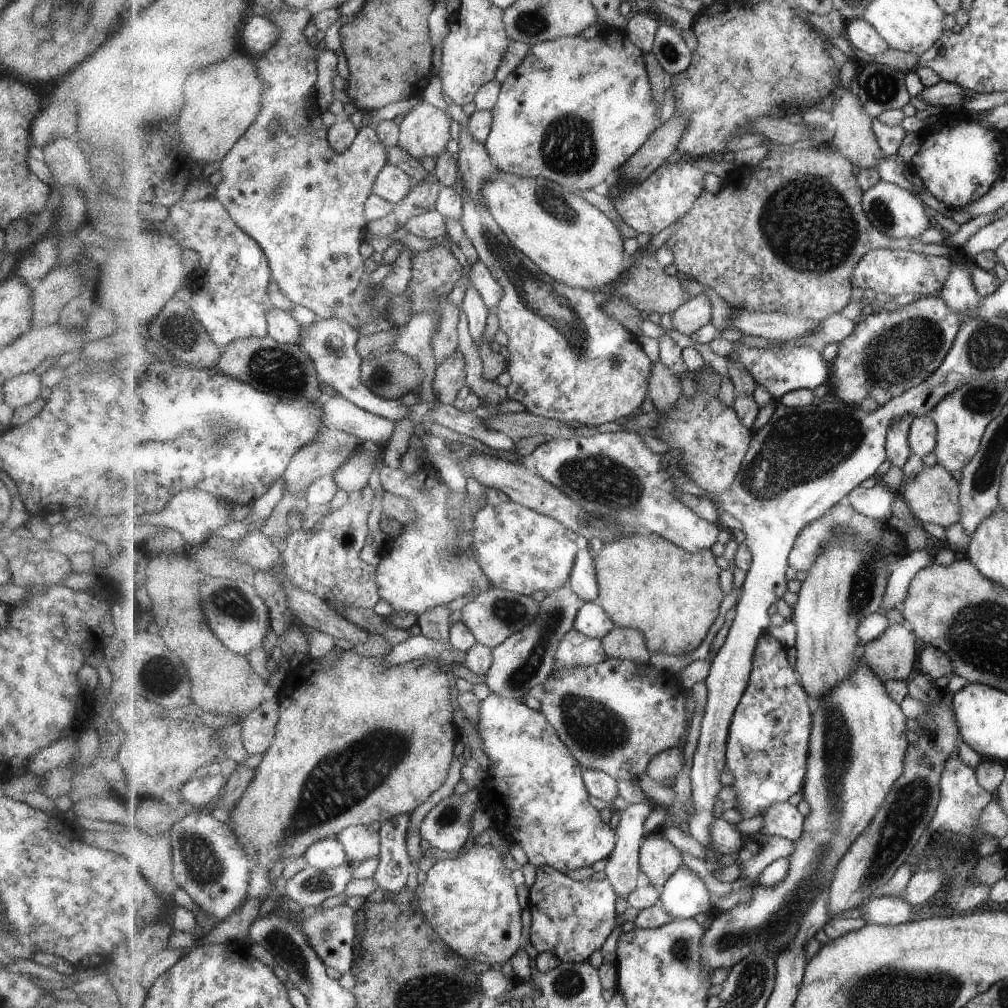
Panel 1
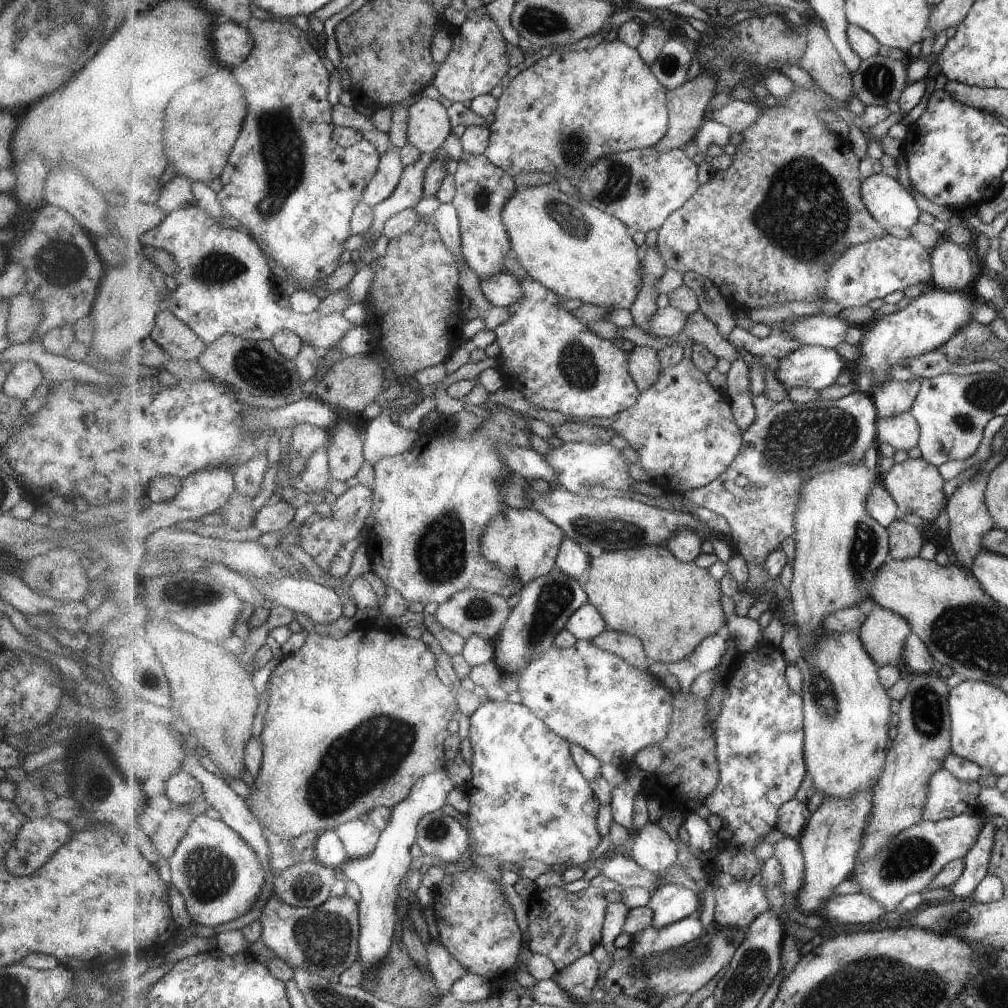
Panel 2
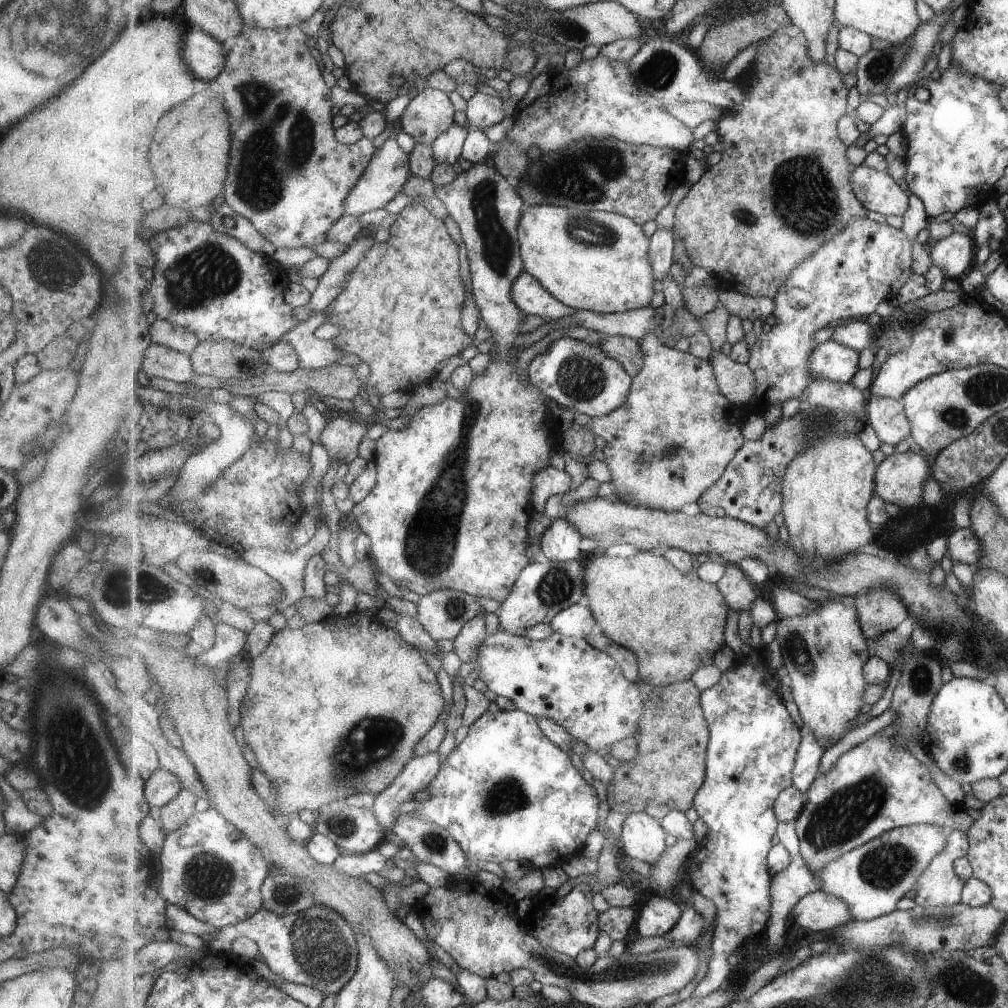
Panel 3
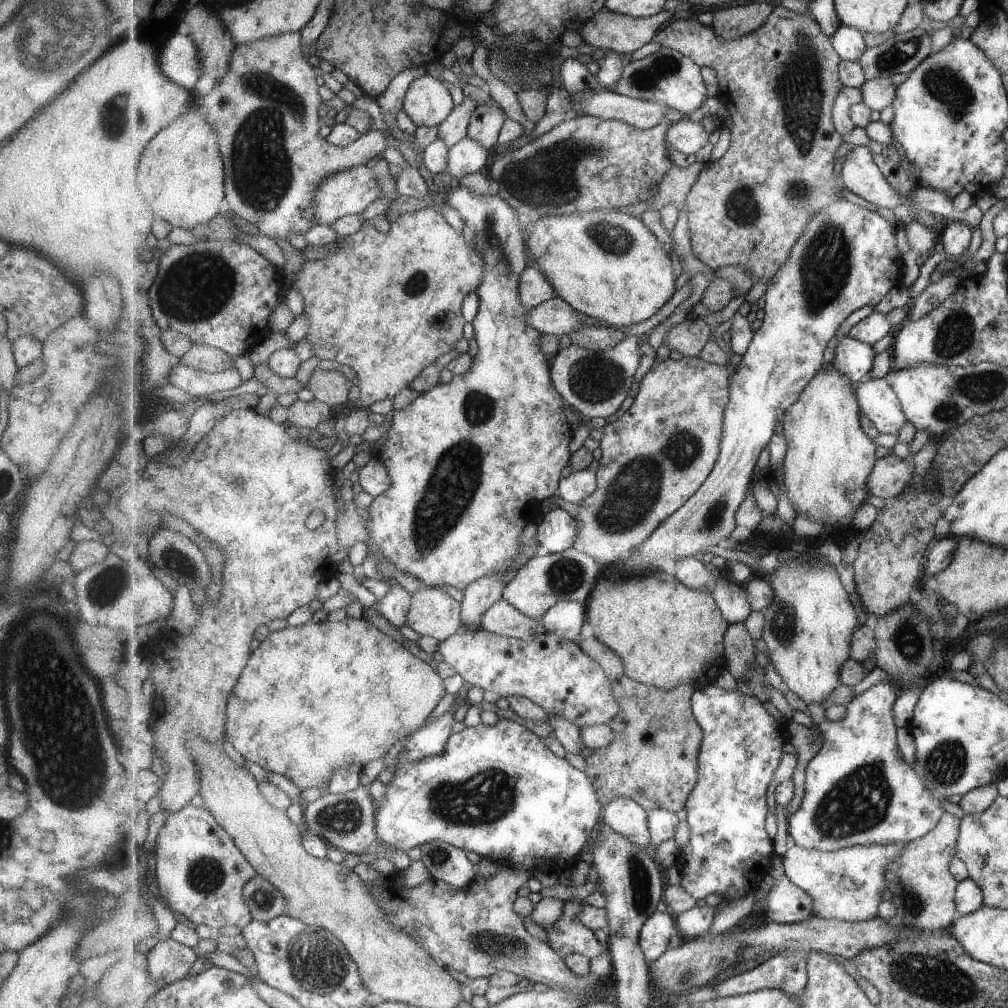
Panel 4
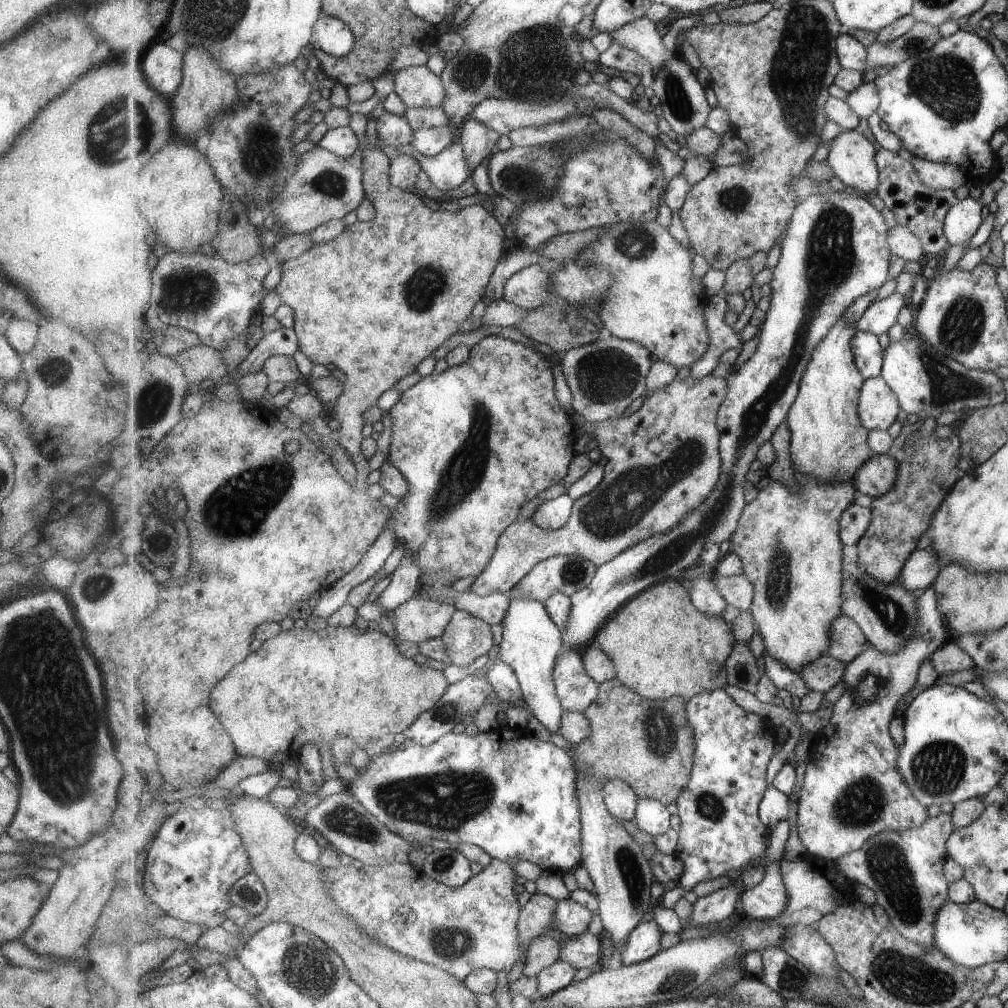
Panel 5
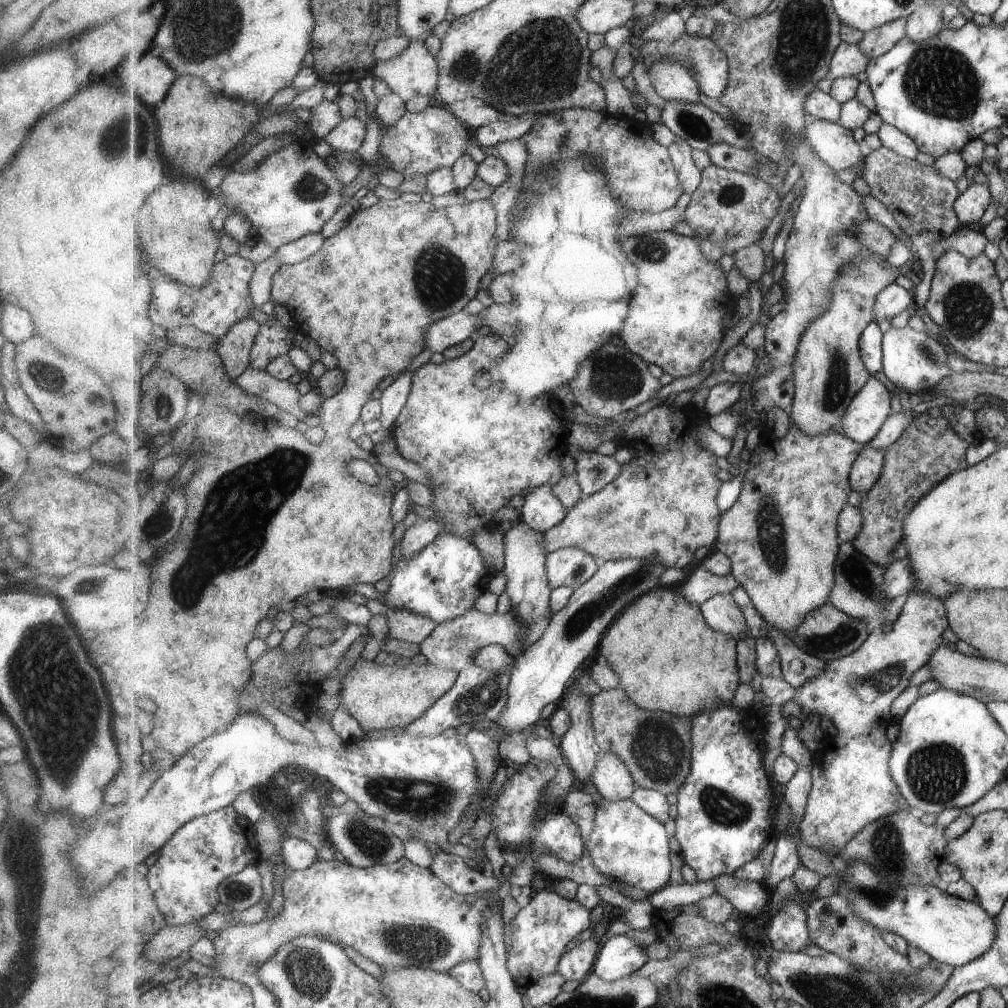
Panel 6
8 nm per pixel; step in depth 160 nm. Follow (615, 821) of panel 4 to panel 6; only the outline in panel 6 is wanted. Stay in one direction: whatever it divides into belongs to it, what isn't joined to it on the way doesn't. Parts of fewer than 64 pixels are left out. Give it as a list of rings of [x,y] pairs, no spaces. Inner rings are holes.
[[[599,751],[592,783],[606,800],[632,798],[637,788],[625,762],[611,752]]]

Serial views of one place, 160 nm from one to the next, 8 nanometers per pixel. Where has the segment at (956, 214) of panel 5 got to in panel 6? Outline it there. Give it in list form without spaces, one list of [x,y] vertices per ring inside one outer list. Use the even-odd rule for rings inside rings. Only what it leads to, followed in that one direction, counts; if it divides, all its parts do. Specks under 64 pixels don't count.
[[[970,182],[967,190],[955,201],[954,211],[960,224],[978,226],[985,210],[991,206],[991,190],[988,185]]]

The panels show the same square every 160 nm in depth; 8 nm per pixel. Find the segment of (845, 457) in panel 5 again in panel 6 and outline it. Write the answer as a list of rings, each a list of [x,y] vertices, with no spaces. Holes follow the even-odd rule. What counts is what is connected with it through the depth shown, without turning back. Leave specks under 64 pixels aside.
[[[865,248],[859,257],[854,257],[843,269],[838,284],[834,287],[832,305],[822,315],[812,322],[800,342],[794,367],[796,382],[796,397],[791,413],[791,424],[797,425],[809,437],[817,437],[823,433],[843,433],[844,418],[848,413],[851,401],[856,394],[869,382],[872,374],[867,370],[860,353],[860,338],[865,329],[875,320],[874,313],[878,294],[901,274],[898,267],[894,267],[888,259],[879,253]]]

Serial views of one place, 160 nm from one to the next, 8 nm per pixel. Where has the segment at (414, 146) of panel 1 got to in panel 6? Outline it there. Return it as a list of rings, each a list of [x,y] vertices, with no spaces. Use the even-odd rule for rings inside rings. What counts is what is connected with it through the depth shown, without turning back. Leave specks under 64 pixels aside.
[[[420,39],[411,40],[399,57],[384,62],[376,61],[373,76],[387,82],[392,92],[406,102],[413,97],[437,96],[440,88],[438,58]]]

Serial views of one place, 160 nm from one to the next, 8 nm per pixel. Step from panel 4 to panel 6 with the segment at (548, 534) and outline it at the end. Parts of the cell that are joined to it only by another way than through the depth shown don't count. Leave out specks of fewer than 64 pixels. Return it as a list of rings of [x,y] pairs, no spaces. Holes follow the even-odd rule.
[[[549,485],[531,489],[524,497],[521,520],[537,532],[546,533],[568,516],[568,508]]]

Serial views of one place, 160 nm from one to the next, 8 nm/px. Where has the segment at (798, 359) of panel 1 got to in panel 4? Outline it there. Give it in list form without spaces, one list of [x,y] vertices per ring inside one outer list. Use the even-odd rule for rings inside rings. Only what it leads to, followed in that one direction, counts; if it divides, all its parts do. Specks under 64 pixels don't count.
[[[847,334],[836,346],[834,355],[834,368],[856,384],[871,372],[877,352],[870,344]]]

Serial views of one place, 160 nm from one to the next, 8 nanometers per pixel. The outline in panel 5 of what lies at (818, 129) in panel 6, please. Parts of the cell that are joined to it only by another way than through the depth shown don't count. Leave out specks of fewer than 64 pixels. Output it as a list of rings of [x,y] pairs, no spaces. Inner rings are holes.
[[[843,130],[829,144],[827,162],[847,188],[860,194],[866,192],[867,194],[876,194],[876,190],[880,188],[881,184],[880,167],[876,161],[876,152],[875,145],[871,144],[863,134],[855,130]]]

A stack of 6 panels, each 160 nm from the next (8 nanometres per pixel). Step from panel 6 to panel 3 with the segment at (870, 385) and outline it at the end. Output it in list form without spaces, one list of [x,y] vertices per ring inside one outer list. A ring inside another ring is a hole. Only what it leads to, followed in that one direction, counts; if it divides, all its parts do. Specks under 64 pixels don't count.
[[[869,396],[866,415],[867,423],[873,428],[881,443],[897,446],[912,436],[912,424],[902,401]]]

